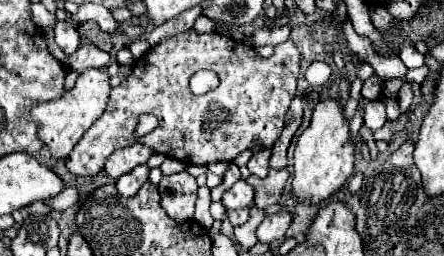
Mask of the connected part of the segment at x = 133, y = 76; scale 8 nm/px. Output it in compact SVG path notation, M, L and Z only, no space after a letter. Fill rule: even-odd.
M189 29L185 33L171 37L171 39L165 39L159 45L151 47L141 59L137 59L135 67L127 75L127 79L119 87L111 89L105 113L93 123L93 127L75 145L73 153L65 161L67 169L79 177L97 175L113 151L123 149L123 147L131 147L135 143L147 145L155 153L179 159L187 165L211 165L217 161L231 163L243 151L253 151L255 147L267 149L277 141L279 133L283 131L289 103L297 91L299 61L301 61L301 55L291 39L277 45L275 53L269 59L261 57L249 43L235 41L235 39L223 37L219 33L199 35L193 29ZM199 69L215 71L219 75L219 87L207 95L197 97L189 89L189 79ZM143 113L153 113L157 117L159 125L149 135L137 139L133 133L137 127L137 119Z

